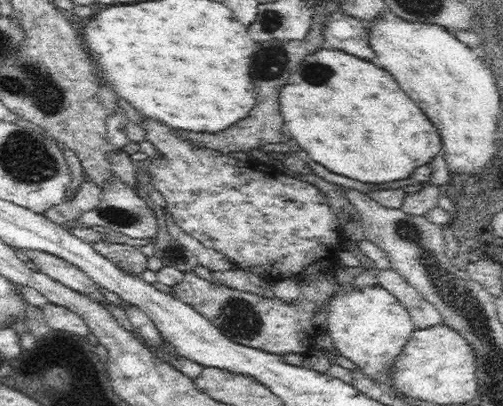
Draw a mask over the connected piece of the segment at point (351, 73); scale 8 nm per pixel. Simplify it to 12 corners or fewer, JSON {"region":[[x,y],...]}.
{"region":[[307,55],[281,88],[308,160],[374,186],[441,155],[385,69]]}

